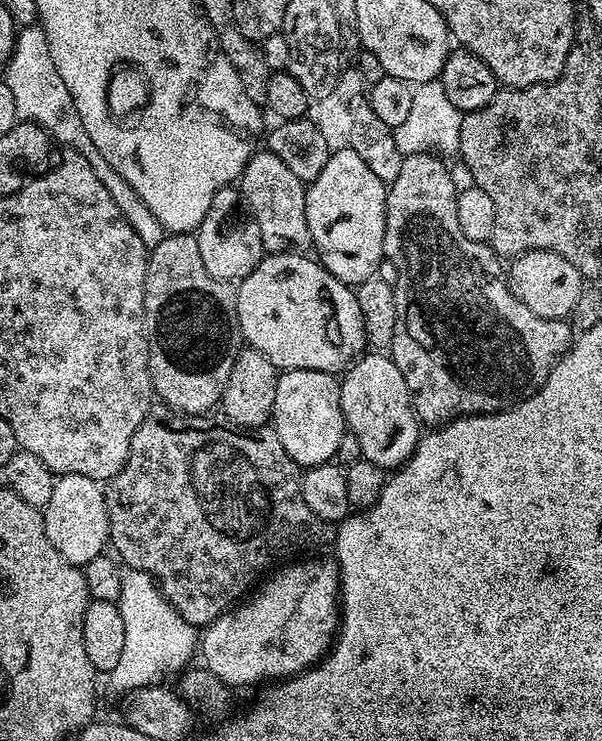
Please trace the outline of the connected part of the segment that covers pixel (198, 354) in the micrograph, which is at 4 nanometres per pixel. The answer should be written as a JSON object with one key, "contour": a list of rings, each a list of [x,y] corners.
{"contour":[[[187,232],[165,235],[148,254],[148,269],[144,283],[144,331],[148,337],[148,369],[152,390],[176,412],[196,416],[208,412],[224,399],[230,370],[242,347],[236,288],[227,280],[214,278],[202,263],[196,236]]]}

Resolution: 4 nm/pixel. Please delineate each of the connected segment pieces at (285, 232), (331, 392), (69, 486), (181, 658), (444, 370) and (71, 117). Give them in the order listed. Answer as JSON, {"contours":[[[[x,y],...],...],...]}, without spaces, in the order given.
{"contours":[[[[267,148],[254,152],[240,176],[238,190],[252,210],[250,214],[262,236],[265,253],[302,250],[309,245],[309,228],[305,222],[306,186],[287,169],[282,158]]],[[[318,370],[281,371],[270,424],[294,463],[304,468],[329,463],[335,457],[339,442],[346,433],[337,377],[331,372]]],[[[70,474],[57,477],[54,491],[42,509],[42,515],[44,533],[51,544],[60,556],[77,566],[89,564],[105,551],[109,543],[109,515],[106,514],[103,487],[99,481],[85,475]]],[[[125,571],[120,576],[120,614],[122,623],[126,628],[126,642],[122,645],[122,655],[118,658],[118,666],[114,666],[112,672],[107,673],[106,680],[112,683],[112,688],[117,694],[132,692],[147,684],[155,684],[163,681],[163,676],[179,674],[193,663],[192,655],[198,652],[198,632],[190,622],[180,617],[176,608],[165,598],[160,590],[160,585],[149,572]]],[[[431,151],[414,153],[405,156],[401,162],[401,173],[397,180],[387,185],[388,189],[388,217],[386,218],[386,230],[384,231],[384,259],[394,264],[397,270],[397,280],[394,285],[396,290],[396,309],[398,310],[398,322],[394,326],[394,342],[390,349],[392,361],[402,370],[402,378],[406,378],[406,386],[412,395],[412,408],[416,411],[416,419],[424,426],[439,426],[447,424],[449,420],[455,420],[458,416],[474,416],[485,412],[501,412],[503,408],[511,408],[512,405],[533,396],[544,385],[550,370],[561,356],[572,346],[574,331],[568,325],[567,319],[551,320],[542,318],[530,310],[508,287],[505,273],[500,272],[501,257],[492,251],[487,243],[479,244],[470,242],[466,234],[458,226],[456,217],[456,190],[451,182],[449,165],[444,164],[439,155]]],[[[38,24],[17,31],[15,46],[4,69],[4,75],[4,82],[10,87],[14,97],[16,115],[21,121],[35,123],[44,128],[53,141],[58,144],[60,142],[64,145],[62,147],[69,151],[81,154],[89,164],[103,160],[102,154],[82,124],[77,107],[70,97],[70,90],[66,90],[66,82],[63,82],[62,76],[58,74],[58,68],[50,55],[46,34]]]]}

